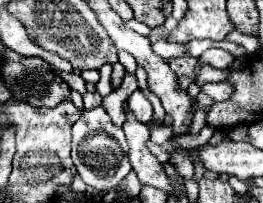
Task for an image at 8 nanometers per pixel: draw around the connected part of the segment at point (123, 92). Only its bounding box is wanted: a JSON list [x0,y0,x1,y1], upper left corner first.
[102,73,138,127]

